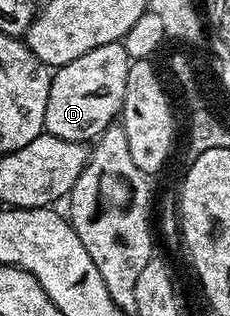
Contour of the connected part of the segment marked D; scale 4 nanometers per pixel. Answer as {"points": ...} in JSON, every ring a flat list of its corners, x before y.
{"points":[[113,42,100,44,100,48,92,48,92,52,84,52,84,56,76,56,76,60,68,60,68,64,57,67,53,71,48,88,48,108,44,112,45,133,60,136,60,140,90,144,109,126,115,125,116,119,122,113,124,88,128,85,128,68,131,61,121,42]]}

